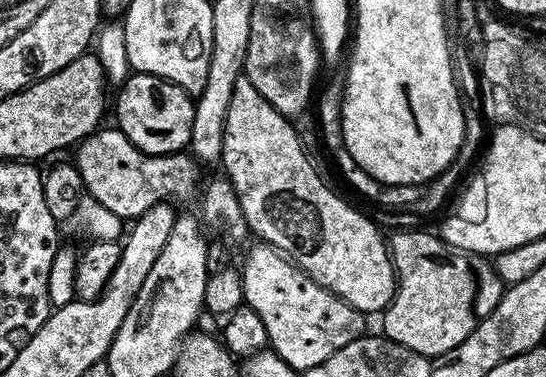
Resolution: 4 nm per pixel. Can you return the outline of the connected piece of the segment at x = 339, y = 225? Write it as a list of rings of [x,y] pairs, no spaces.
[[[245,76],[235,83],[235,95],[231,95],[231,107],[227,107],[227,123],[223,135],[223,155],[220,164],[225,165],[224,176],[234,193],[240,216],[258,233],[262,242],[280,249],[294,265],[298,265],[315,283],[319,283],[336,297],[341,297],[351,307],[366,315],[380,315],[393,301],[396,289],[396,273],[389,252],[386,234],[377,230],[369,217],[364,217],[353,205],[341,205],[341,197],[317,174],[309,162],[310,154],[301,145],[294,122],[283,116]]]

